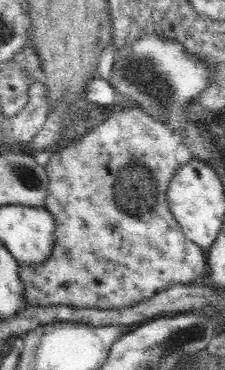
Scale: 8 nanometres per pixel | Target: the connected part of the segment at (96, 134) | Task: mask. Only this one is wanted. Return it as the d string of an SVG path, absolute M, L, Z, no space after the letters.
M138 106L124 108L121 111L111 113L101 124L96 125L91 131L83 135L81 139L74 140L71 144L63 144L55 147L53 155L46 164L45 171L48 175L48 190L43 206L54 219L54 246L50 254L40 264L21 264L18 266L18 275L22 281L22 293L25 303L34 306L46 307L49 305L63 305L71 308L98 308L98 309L123 309L132 307L133 304L153 297L159 290L165 289L173 284L197 284L206 274L207 251L195 242L187 241L181 226L170 212L166 201L166 189L170 177L184 163L193 159L192 153L186 147L182 135L178 131L171 131L170 127L151 118L144 109Z

